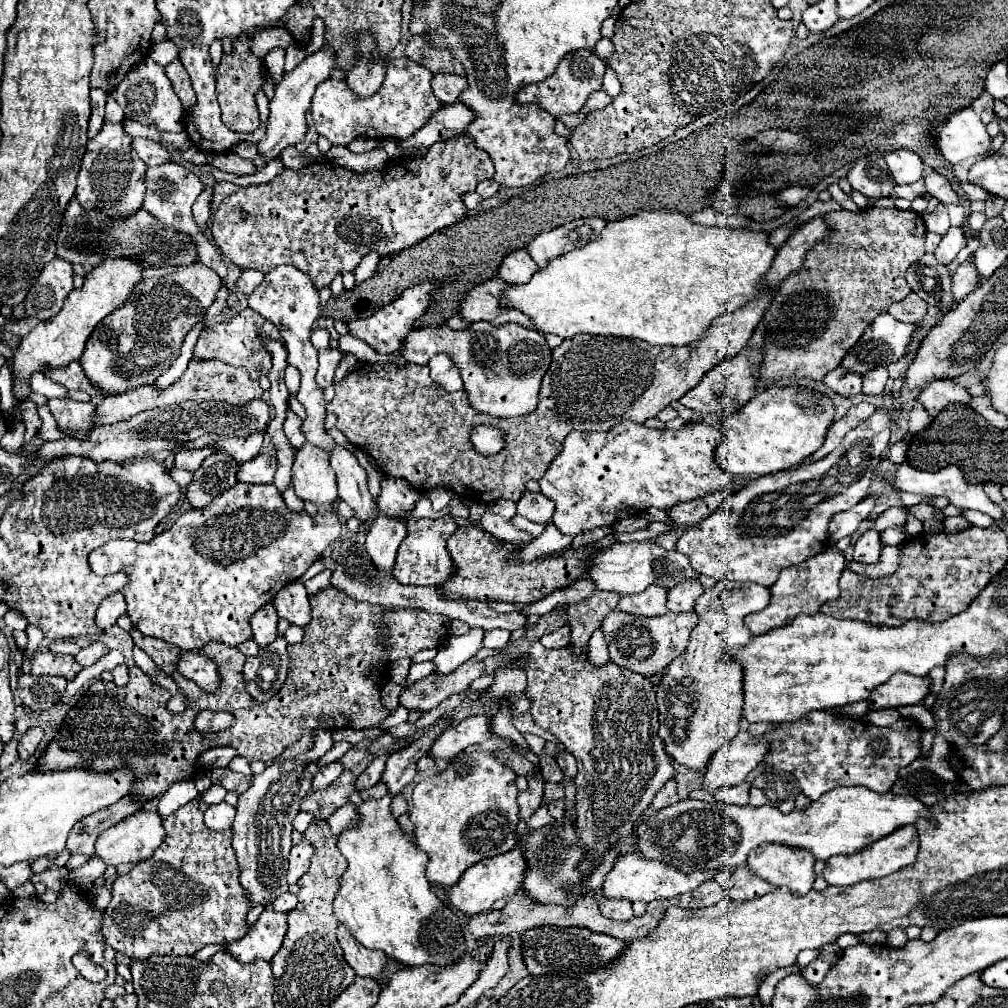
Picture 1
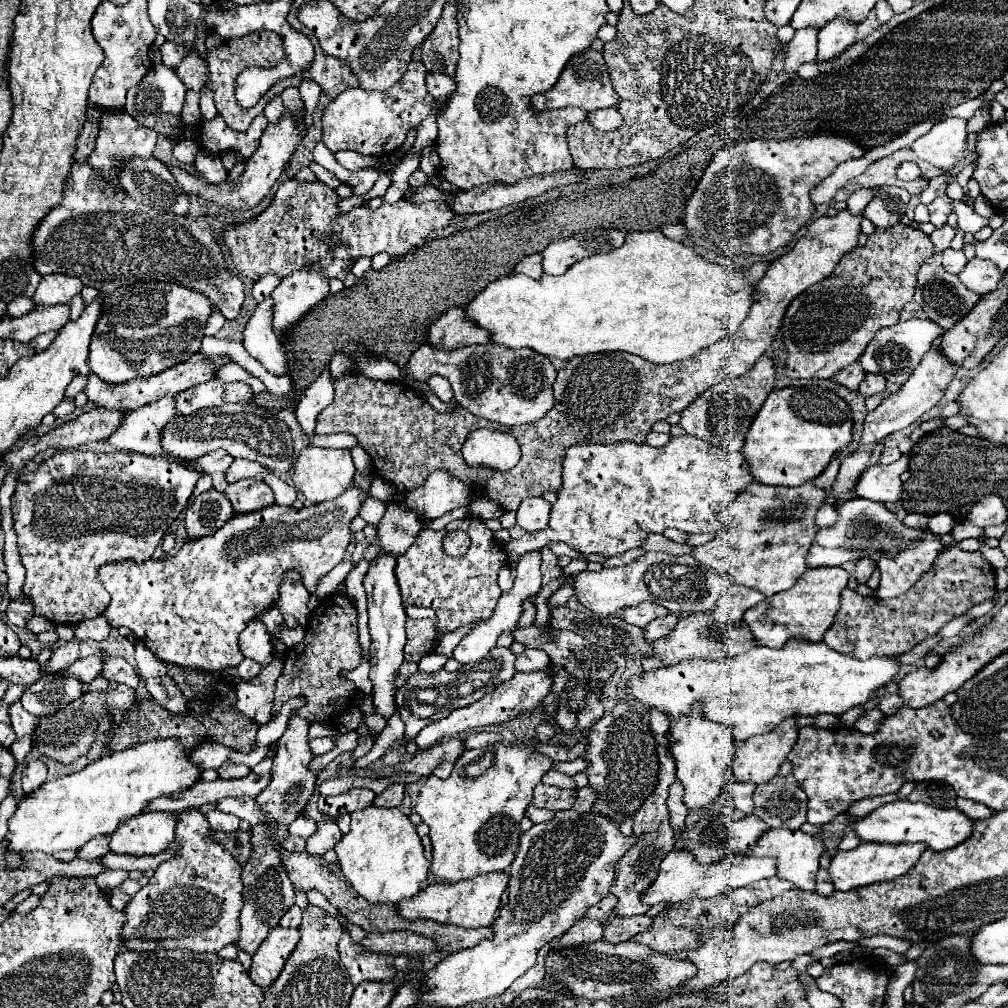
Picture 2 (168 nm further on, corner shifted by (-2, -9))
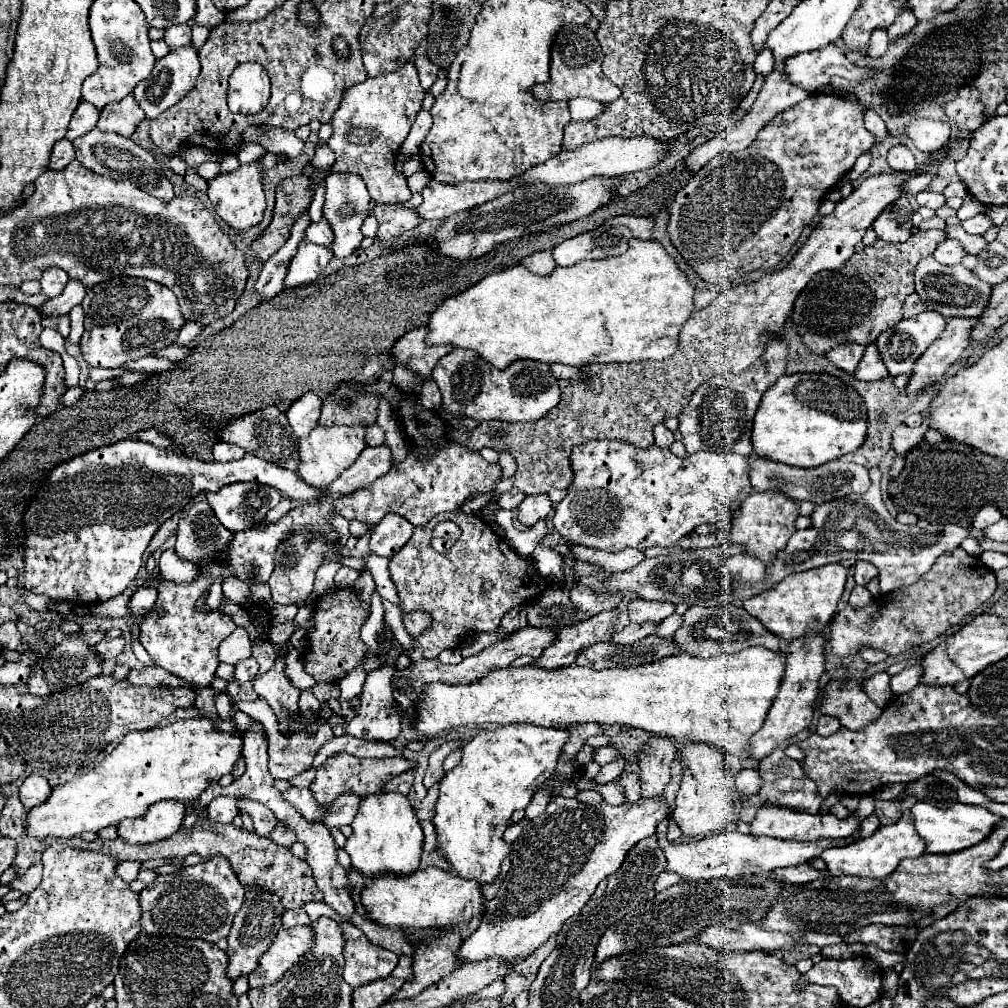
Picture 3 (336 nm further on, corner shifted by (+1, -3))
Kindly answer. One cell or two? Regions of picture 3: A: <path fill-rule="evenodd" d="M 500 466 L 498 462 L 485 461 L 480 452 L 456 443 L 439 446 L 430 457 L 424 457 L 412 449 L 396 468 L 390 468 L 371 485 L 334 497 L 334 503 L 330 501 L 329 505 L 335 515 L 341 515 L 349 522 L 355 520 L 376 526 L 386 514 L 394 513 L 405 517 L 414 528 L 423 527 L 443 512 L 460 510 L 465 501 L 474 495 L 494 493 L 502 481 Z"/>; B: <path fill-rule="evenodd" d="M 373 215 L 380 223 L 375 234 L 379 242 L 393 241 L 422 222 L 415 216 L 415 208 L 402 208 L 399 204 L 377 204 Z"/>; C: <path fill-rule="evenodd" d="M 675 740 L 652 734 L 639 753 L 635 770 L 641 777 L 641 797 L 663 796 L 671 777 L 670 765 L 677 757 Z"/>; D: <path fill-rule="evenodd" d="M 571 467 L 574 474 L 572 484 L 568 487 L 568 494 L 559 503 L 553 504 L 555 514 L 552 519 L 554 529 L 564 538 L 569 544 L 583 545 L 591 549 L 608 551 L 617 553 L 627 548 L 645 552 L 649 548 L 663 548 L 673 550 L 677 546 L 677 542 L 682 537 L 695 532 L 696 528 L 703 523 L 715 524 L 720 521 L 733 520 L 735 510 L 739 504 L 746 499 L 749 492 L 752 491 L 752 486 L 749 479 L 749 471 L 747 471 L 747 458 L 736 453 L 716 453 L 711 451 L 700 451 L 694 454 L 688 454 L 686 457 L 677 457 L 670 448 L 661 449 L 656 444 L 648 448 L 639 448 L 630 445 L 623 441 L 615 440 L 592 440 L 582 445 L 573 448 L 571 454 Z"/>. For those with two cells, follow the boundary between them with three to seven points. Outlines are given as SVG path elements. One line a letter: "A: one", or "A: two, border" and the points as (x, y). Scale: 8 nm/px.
A: one
B: one
C: one
D: one

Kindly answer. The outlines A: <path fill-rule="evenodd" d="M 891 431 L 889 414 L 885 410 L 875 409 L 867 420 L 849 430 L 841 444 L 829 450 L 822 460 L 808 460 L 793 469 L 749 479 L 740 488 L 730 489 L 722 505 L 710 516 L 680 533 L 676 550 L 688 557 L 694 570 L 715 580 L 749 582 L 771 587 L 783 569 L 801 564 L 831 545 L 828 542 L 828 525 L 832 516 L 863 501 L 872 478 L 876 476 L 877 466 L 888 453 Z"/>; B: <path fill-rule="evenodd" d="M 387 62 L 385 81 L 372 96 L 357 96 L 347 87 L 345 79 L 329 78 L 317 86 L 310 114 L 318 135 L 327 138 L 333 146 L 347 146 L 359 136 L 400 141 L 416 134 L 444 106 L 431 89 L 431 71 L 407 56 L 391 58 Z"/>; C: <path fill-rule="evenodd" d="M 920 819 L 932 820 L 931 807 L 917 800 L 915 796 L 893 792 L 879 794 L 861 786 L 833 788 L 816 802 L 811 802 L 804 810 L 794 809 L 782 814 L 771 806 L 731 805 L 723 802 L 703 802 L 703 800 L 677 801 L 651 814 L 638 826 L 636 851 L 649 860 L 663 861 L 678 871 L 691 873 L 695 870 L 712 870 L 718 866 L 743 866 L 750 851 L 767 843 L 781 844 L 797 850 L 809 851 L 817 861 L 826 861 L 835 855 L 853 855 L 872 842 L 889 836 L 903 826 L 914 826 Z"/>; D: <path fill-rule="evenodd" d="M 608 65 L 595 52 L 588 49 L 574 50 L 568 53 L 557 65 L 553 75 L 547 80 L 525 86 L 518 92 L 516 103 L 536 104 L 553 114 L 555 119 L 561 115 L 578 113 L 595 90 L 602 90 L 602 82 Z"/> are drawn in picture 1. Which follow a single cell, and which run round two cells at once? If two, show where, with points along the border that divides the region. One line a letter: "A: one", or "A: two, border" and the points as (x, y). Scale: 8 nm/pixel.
A: one
B: one
C: one
D: one

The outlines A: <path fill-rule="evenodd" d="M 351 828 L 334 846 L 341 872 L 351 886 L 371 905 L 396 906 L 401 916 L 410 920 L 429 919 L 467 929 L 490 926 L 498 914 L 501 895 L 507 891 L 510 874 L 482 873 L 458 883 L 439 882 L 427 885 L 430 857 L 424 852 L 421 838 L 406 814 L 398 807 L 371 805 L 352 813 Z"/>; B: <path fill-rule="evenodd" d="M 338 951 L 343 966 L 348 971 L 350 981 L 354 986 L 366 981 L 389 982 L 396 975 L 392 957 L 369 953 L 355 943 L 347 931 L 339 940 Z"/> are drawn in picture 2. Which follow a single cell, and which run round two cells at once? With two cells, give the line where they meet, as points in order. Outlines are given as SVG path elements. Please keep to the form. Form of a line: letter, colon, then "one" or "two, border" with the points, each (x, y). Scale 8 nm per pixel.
A: two, border (424, 885), (414, 897), (402, 899), (395, 905)
B: one

